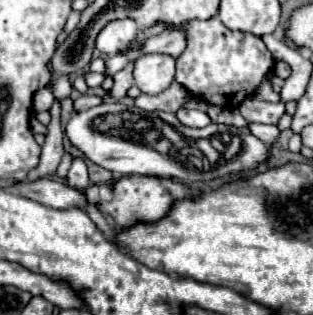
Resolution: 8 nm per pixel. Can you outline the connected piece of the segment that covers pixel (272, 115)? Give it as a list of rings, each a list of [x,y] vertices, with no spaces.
[[[247,98],[239,104],[239,112],[247,122],[261,122],[261,124],[277,124],[279,118],[285,114],[285,104],[277,102],[263,102],[257,98]]]

